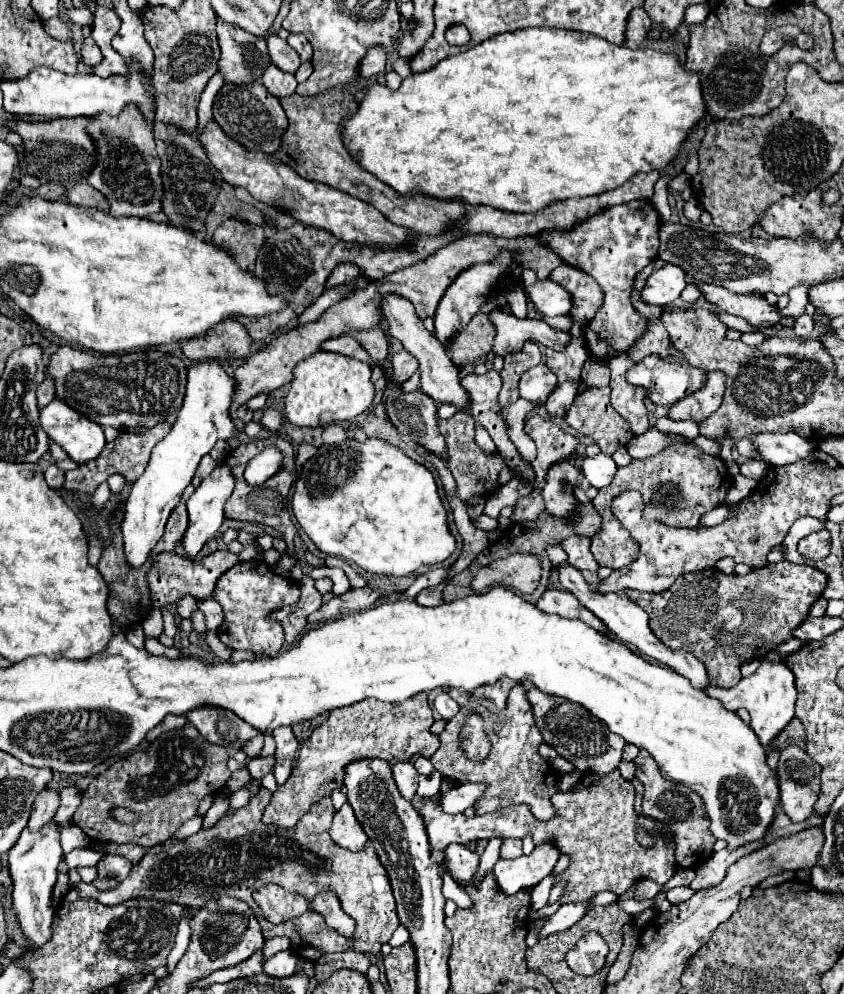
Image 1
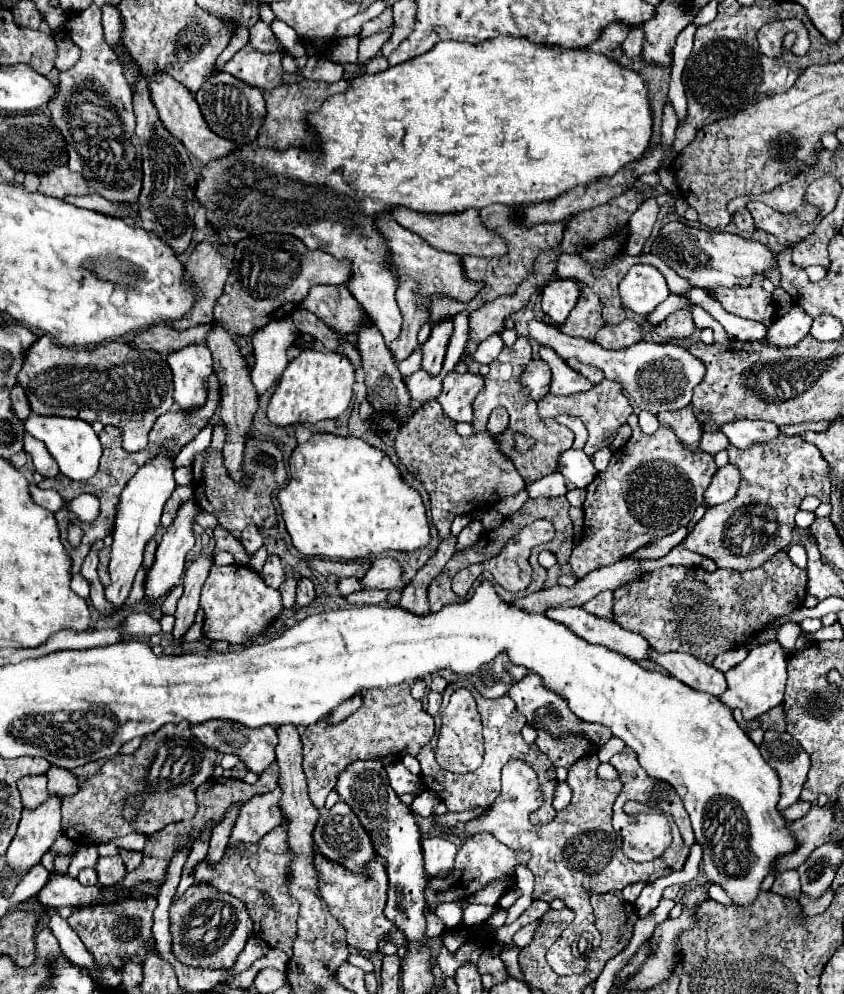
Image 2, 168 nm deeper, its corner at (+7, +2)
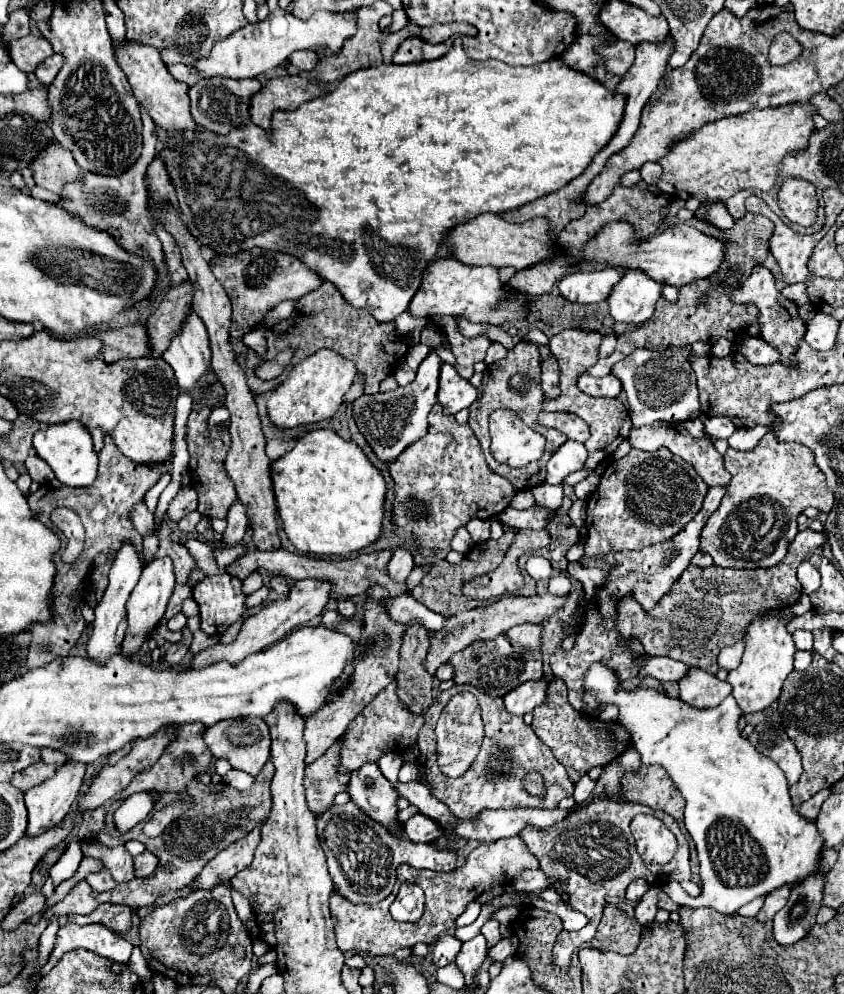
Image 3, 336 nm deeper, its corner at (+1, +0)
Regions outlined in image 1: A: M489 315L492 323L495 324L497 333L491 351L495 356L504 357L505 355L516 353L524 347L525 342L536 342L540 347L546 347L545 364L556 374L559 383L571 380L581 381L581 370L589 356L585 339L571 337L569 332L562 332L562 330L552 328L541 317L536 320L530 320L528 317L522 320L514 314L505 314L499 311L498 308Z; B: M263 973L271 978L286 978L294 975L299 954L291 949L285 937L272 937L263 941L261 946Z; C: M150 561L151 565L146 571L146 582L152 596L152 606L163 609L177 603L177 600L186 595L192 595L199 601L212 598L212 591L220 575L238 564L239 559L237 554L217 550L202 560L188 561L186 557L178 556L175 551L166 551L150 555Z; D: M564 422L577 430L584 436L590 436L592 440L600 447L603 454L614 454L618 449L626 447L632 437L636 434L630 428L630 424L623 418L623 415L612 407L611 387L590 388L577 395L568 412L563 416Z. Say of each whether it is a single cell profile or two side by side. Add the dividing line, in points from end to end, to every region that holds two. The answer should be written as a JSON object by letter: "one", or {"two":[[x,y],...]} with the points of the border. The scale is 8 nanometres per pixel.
{"A":{"two":[[571,337],[562,349],[546,349]]},"B":{"two":[[290,949],[277,951],[263,961]]},"C":"one","D":"one"}

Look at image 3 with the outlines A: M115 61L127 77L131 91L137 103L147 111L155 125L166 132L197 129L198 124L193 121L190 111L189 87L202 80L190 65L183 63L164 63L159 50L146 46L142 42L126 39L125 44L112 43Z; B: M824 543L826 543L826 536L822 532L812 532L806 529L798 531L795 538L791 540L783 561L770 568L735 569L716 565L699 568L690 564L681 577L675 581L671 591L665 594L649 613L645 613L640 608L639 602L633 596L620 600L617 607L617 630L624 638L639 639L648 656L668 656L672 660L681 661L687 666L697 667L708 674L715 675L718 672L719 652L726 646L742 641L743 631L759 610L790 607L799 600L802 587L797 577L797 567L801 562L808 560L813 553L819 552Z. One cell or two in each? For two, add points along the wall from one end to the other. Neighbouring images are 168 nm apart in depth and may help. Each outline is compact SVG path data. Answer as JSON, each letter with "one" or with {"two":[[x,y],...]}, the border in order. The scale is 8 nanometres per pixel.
{"A":{"two":[[166,64],[166,69],[176,79],[184,81],[189,86]]},"B":"one"}

